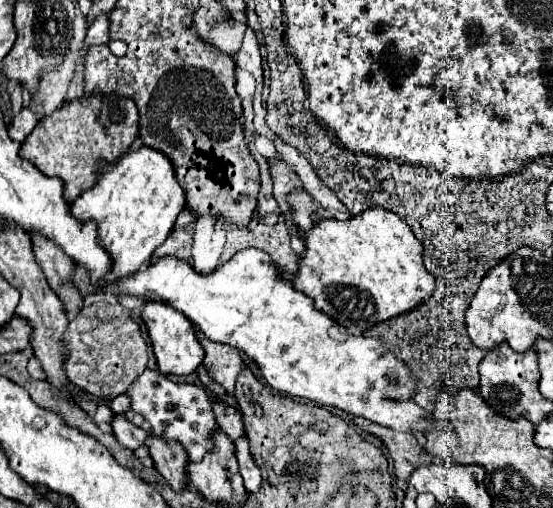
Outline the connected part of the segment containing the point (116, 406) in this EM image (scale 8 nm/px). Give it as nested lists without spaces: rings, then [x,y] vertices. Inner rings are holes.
[[[123,393],[123,395],[119,395],[111,401],[111,411],[113,413],[125,413],[129,409],[131,409],[131,399],[127,397],[127,393]]]

